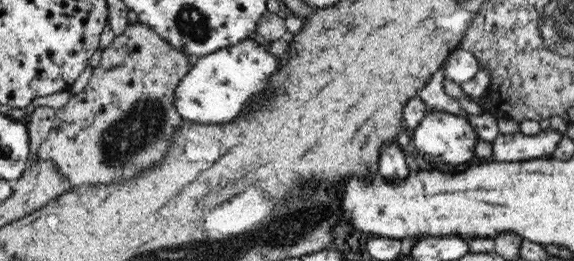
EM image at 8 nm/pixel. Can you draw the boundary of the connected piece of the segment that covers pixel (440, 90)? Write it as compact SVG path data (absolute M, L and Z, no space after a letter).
M445 63L432 77L432 80L421 90L419 97L423 100L427 109L435 112L447 112L453 116L463 116L467 118L469 113L461 108L458 101L444 90Z

